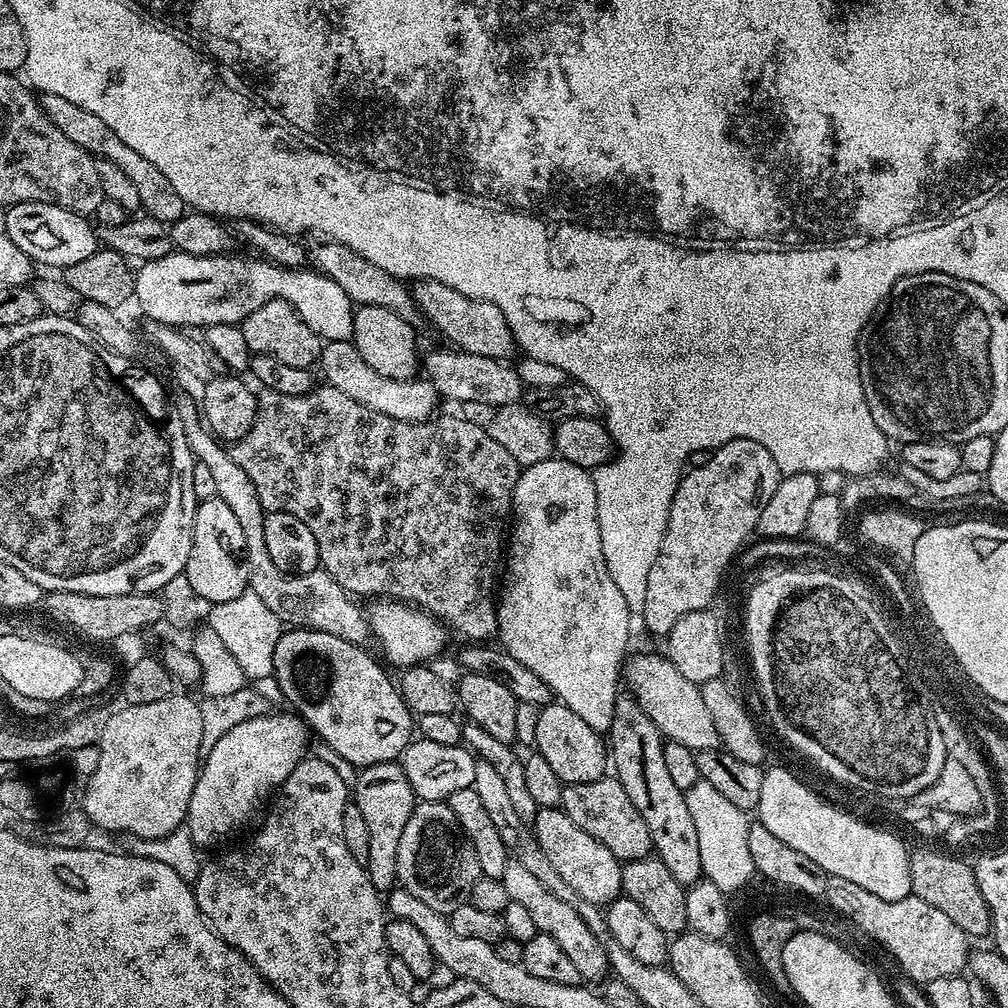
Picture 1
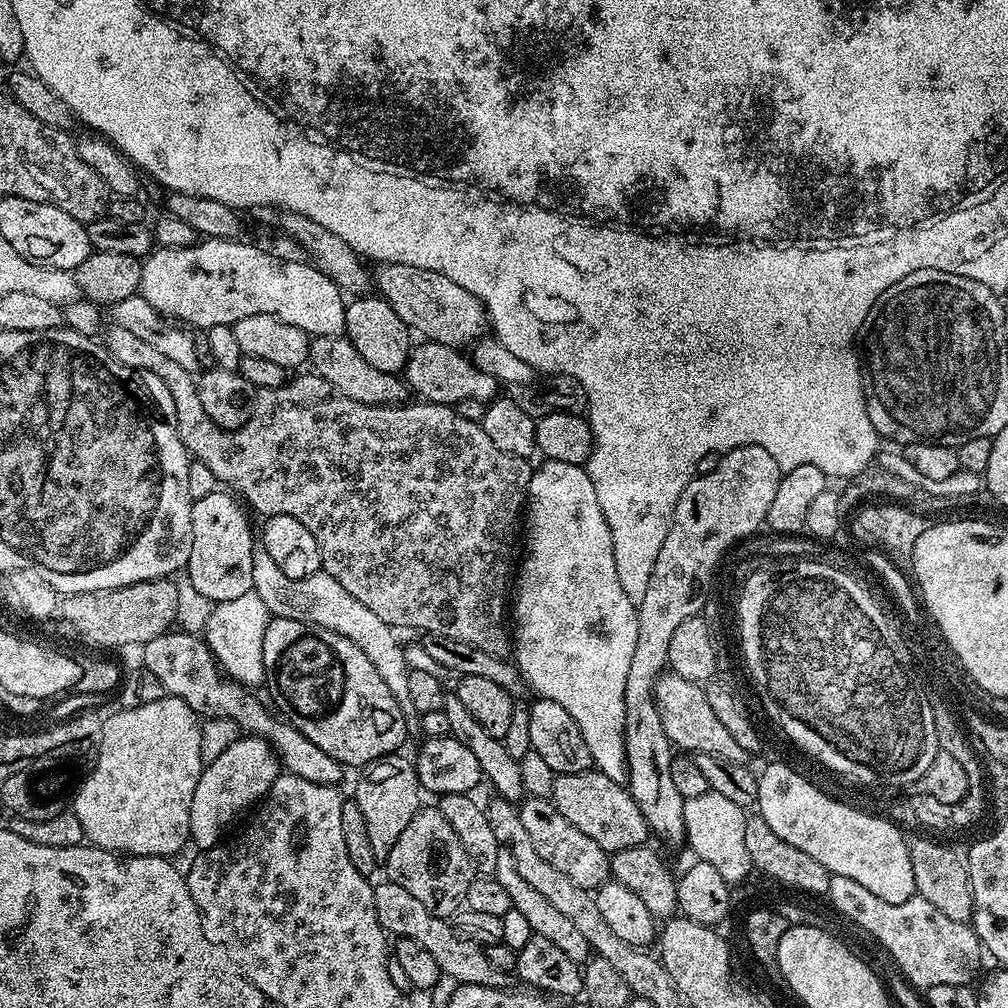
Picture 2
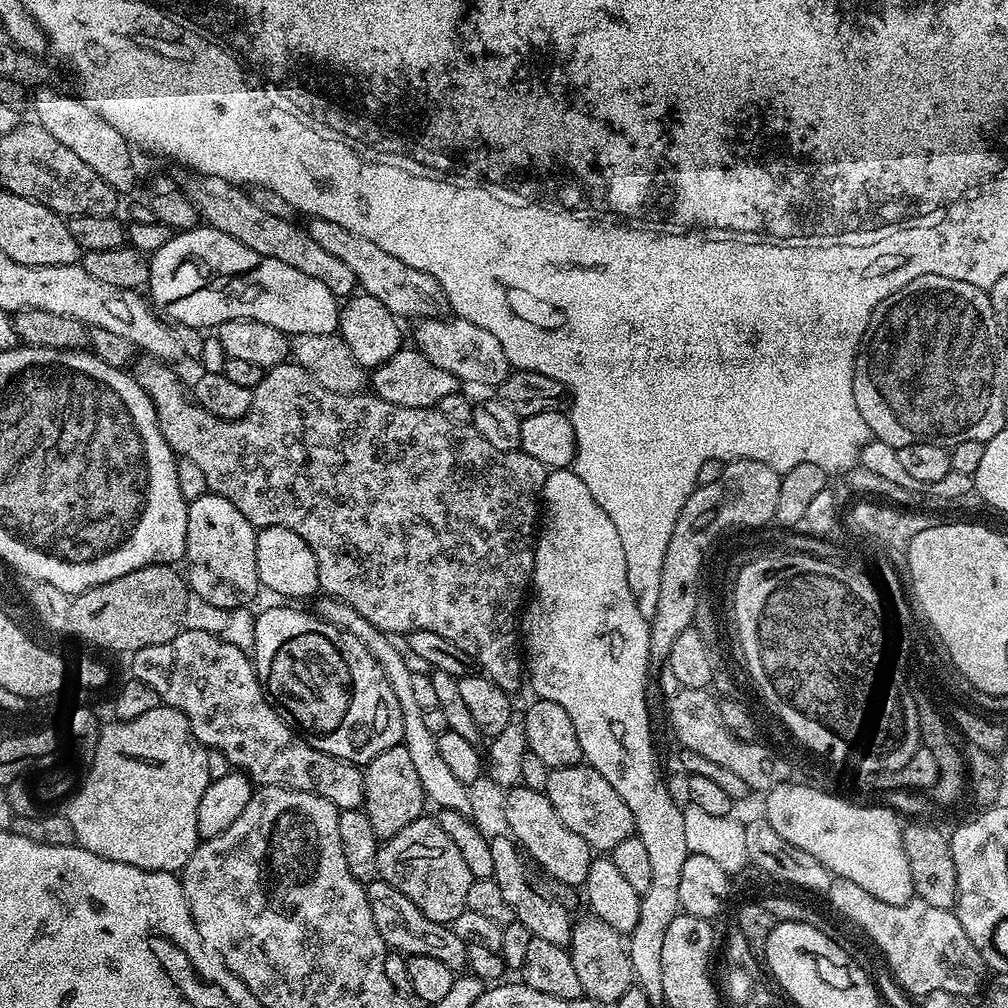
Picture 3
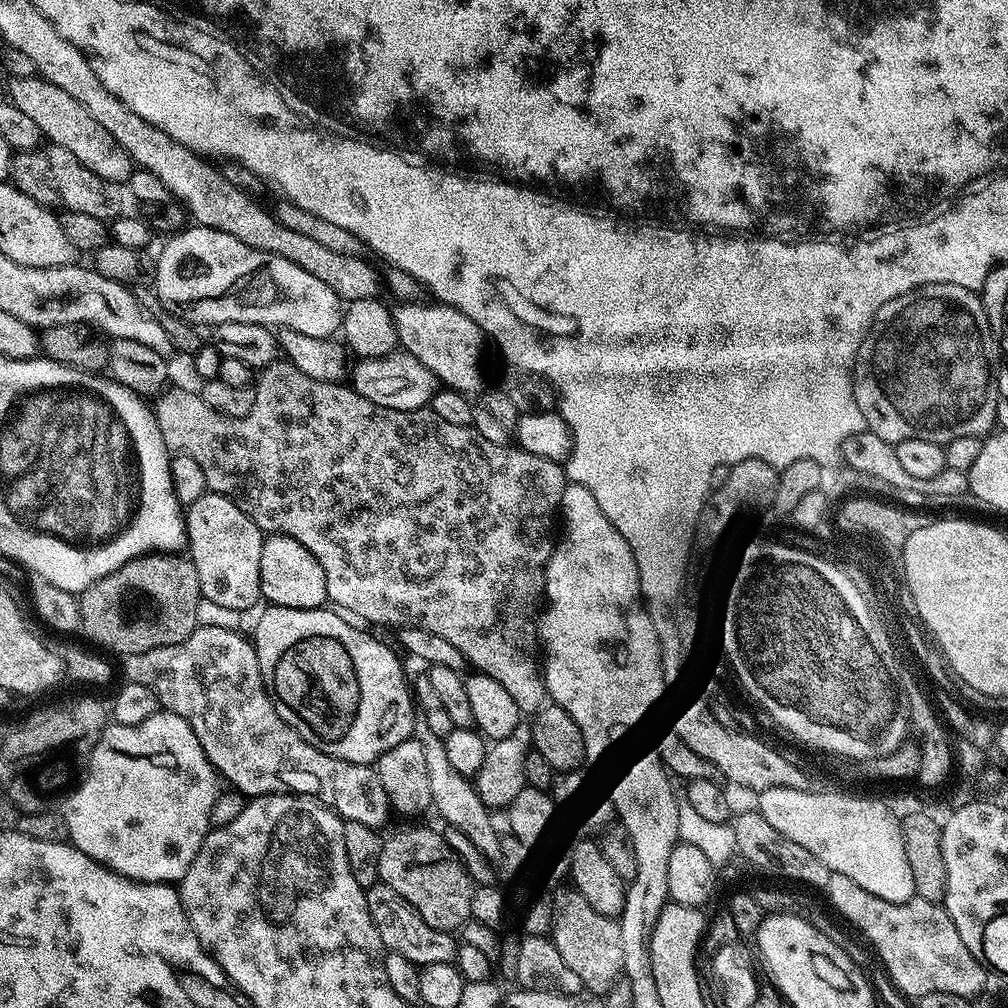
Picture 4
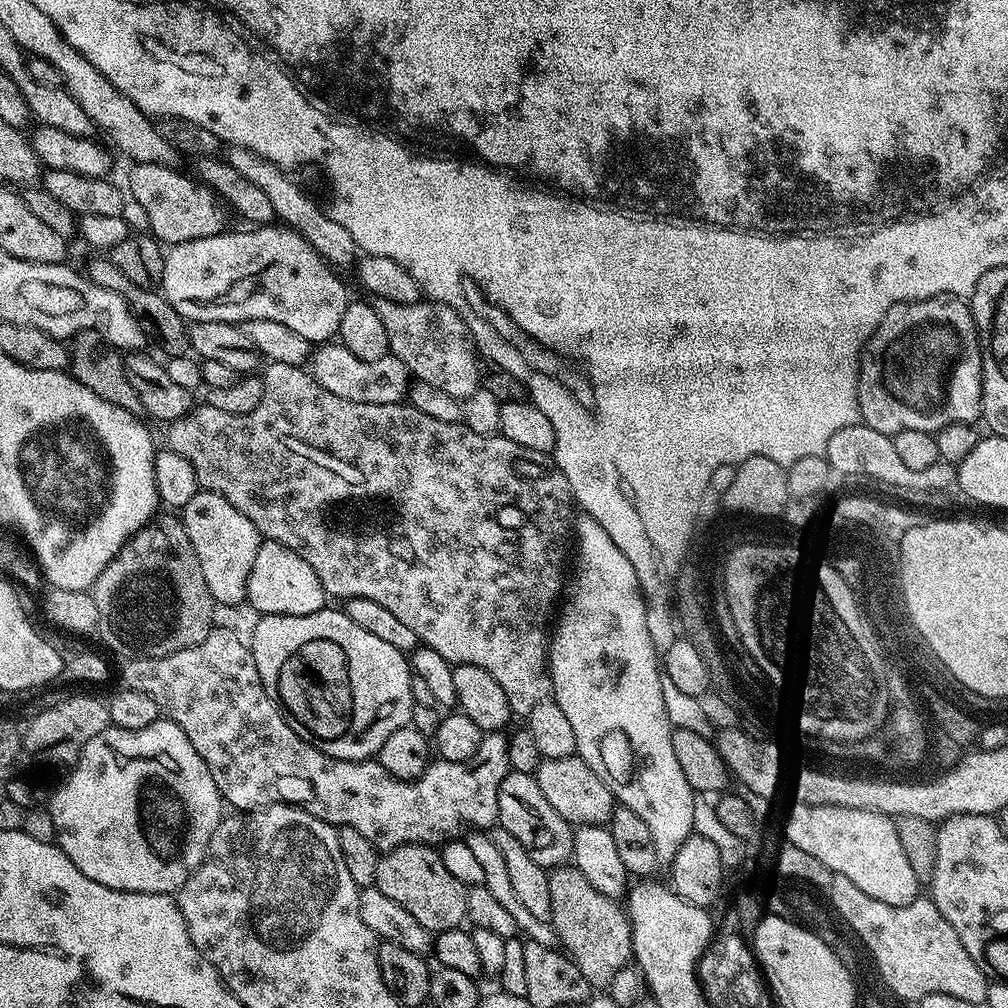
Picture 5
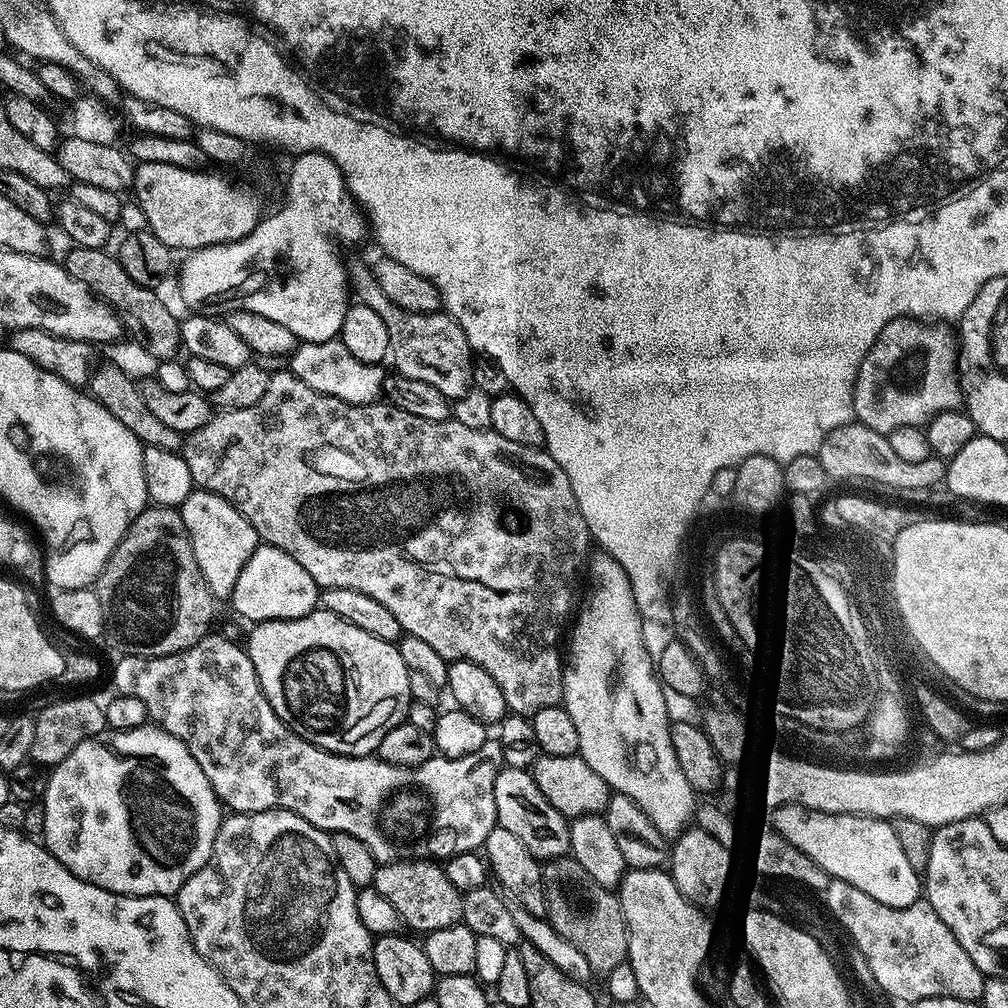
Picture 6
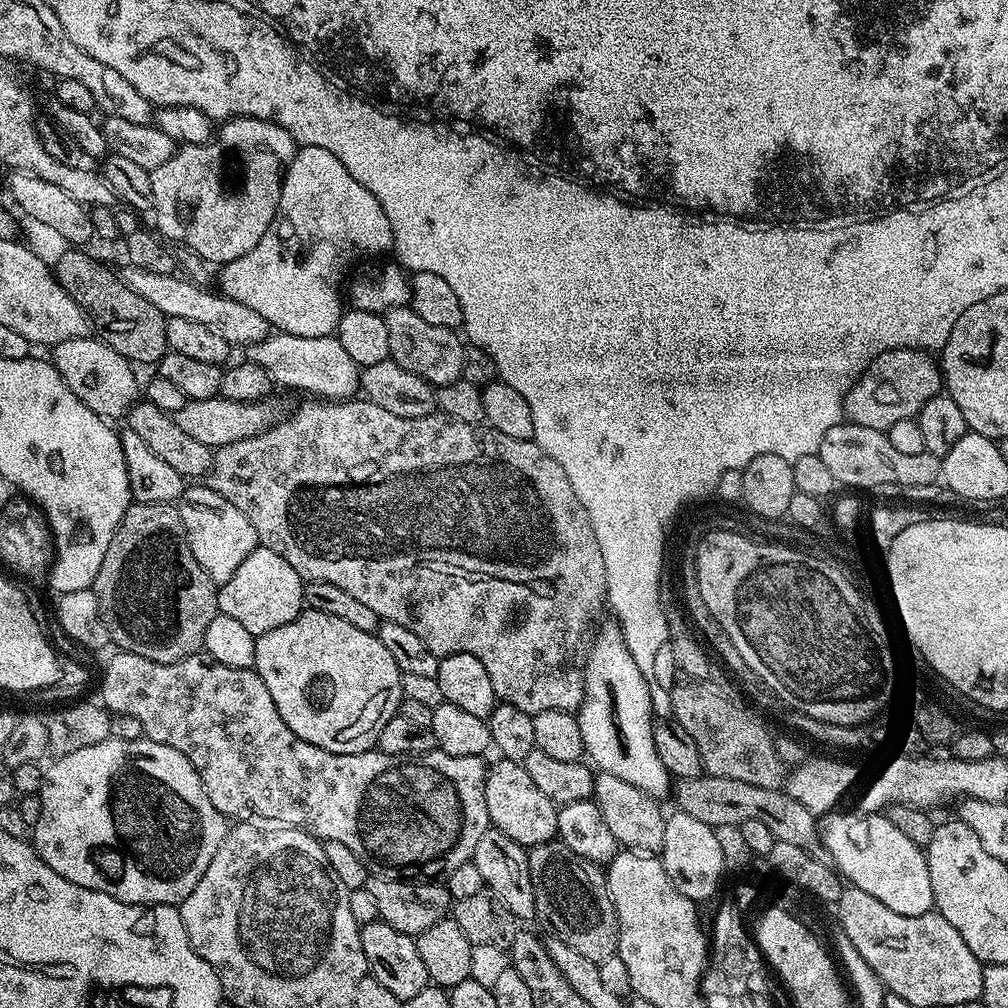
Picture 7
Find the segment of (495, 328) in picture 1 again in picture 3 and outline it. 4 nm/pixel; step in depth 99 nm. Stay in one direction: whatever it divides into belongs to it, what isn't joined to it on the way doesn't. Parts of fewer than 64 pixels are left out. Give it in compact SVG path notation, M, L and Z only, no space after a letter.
M311 217L306 227L322 250L327 250L334 258L341 259L353 271L357 285L365 295L377 298L382 306L386 306L399 319L439 319L449 313L445 291L438 285L438 280L427 272L417 270L414 266L406 266L406 262L399 261L368 238L352 234L336 222Z

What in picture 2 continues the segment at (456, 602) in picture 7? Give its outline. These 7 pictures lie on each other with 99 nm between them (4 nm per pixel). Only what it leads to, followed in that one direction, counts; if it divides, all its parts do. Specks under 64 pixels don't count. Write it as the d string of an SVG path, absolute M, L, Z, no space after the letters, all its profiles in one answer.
M112 324L109 327L109 332L103 333L104 342L103 347L106 349L107 355L113 361L127 368L135 370L137 373L145 374L149 372L152 376L157 376L158 379L164 383L163 391L166 393L173 409L174 409L174 423L178 434L182 438L182 442L186 446L186 450L195 459L201 460L206 466L210 466L210 470L214 470L217 481L221 485L227 486L233 493L242 495L248 499L247 507L253 508L256 512L261 512L261 517L267 518L270 516L289 516L290 518L298 518L298 522L302 522L302 526L306 526L306 530L310 530L310 534L314 534L314 542L318 542L318 550L320 551L320 566L323 572L330 574L330 578L334 578L334 582L339 582L349 594L354 594L354 598L358 598L358 602L362 602L362 606L366 606L373 614L378 614L378 618L382 618L382 622L386 622L394 630L401 630L400 628L417 628L420 634L431 634L434 636L445 636L446 638L458 638L458 642L470 642L474 646L478 646L478 650L486 650L486 654L494 654L495 656L507 657L510 652L510 628L504 625L504 603L509 603L510 600L510 585L514 580L514 573L518 568L518 552L516 556L516 547L521 547L522 544L522 513L526 508L526 501L528 498L528 487L530 486L530 478L532 477L534 468L527 459L511 456L502 450L498 450L498 446L494 446L494 442L490 442L490 434L486 434L486 430L480 425L470 422L466 418L456 415L455 407L447 404L432 404L427 402L413 402L405 403L403 406L389 406L386 404L363 404L362 402L354 402L350 398L346 398L340 392L334 390L334 386L330 386L330 382L326 382L320 376L315 374L307 374L308 376L300 376L304 374L296 374L289 379L287 384L282 386L274 386L273 388L262 388L256 393L256 411L252 413L250 422L246 422L246 426L242 426L236 432L227 432L225 428L220 428L214 422L210 422L210 418L206 418L206 410L202 410L202 402L198 402L198 394L196 393L196 380L193 373L182 370L182 366L175 364L171 358L166 358L154 346L149 346L142 338L138 338L130 330L126 330L122 326Z

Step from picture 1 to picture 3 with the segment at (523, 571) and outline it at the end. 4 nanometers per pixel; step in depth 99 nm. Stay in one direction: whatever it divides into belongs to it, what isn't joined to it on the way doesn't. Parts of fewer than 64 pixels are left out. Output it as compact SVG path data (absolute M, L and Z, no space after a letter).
M572 468L551 469L544 483L542 493L542 523L538 528L536 538L536 553L534 554L534 570L532 571L532 582L530 585L530 599L523 609L518 620L518 632L522 637L522 648L526 653L526 676L532 679L532 688L535 695L542 700L558 702L566 714L570 714L570 722L574 722L574 730L578 734L578 742L582 746L582 757L587 767L598 770L614 790L618 790L622 802L630 806L630 814L634 814L634 835L640 839L642 846L646 846L646 855L650 858L650 886L642 893L640 898L640 909L638 910L638 926L627 937L626 947L628 957L632 963L632 970L637 981L642 982L642 987L648 996L648 1001L653 1006L659 1005L664 999L662 994L662 942L666 939L666 930L674 918L681 915L680 899L678 898L678 881L682 878L682 865L686 862L689 850L686 846L686 826L684 825L684 814L681 805L672 801L666 785L660 781L660 772L656 769L656 748L652 745L652 728L648 725L648 668L650 669L650 627L649 617L638 610L636 596L628 585L628 555L622 551L622 538L620 531L610 522L610 514L598 502L594 502L594 494L586 487L586 482L578 478L578 474Z

